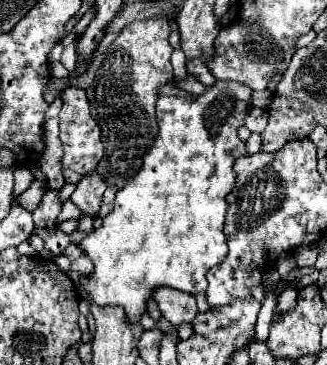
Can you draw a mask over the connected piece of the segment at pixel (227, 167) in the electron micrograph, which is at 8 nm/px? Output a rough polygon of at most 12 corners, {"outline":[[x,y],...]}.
{"outline":[[246,84],[160,96],[138,176],[80,246],[130,322],[226,254]]}

